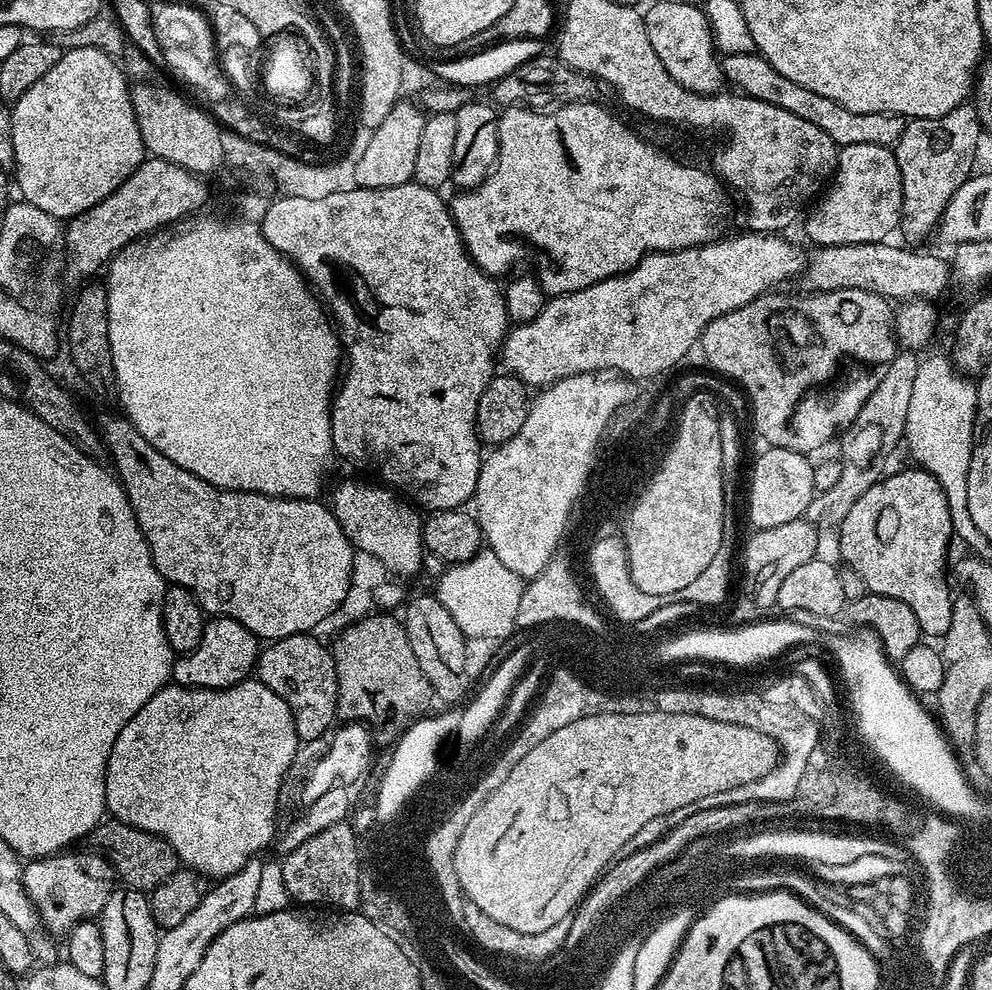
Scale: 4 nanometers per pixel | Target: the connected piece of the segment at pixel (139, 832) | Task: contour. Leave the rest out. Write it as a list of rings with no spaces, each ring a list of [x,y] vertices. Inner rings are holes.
[[[115,818],[97,824],[88,833],[86,844],[91,851],[100,853],[112,864],[117,877],[127,887],[145,894],[151,893],[152,889],[166,882],[166,878],[170,878],[182,868],[178,854],[174,854],[172,847],[162,837],[129,824],[122,824]]]

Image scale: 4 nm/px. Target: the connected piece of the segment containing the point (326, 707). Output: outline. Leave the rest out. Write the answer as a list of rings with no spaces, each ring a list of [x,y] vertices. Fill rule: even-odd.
[[[299,632],[281,640],[265,643],[256,657],[255,675],[286,706],[290,706],[296,736],[301,742],[326,734],[337,723],[338,682],[329,645],[315,640],[315,635]]]

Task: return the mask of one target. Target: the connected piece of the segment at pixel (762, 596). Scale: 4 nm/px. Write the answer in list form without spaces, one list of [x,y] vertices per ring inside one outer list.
[[[805,518],[785,522],[783,526],[770,526],[751,533],[744,548],[744,576],[748,579],[746,594],[756,600],[761,609],[772,608],[778,598],[782,581],[805,562],[817,559],[816,547],[820,544],[818,528]]]

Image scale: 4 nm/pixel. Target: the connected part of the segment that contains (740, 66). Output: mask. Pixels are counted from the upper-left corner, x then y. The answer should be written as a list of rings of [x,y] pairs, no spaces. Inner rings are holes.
[[[755,51],[742,54],[730,54],[722,60],[722,76],[725,81],[738,84],[743,95],[752,96],[755,100],[765,100],[774,106],[782,106],[782,110],[790,110],[790,114],[798,114],[798,118],[806,118],[806,122],[814,122],[818,130],[830,134],[832,141],[838,146],[894,146],[902,134],[906,123],[905,117],[895,116],[889,112],[882,114],[858,114],[854,110],[846,110],[846,106],[838,106],[834,98],[822,98],[822,94],[814,94],[814,90],[806,90],[806,86],[798,86],[798,82],[790,82],[783,74],[778,74],[766,62],[764,57]]]

